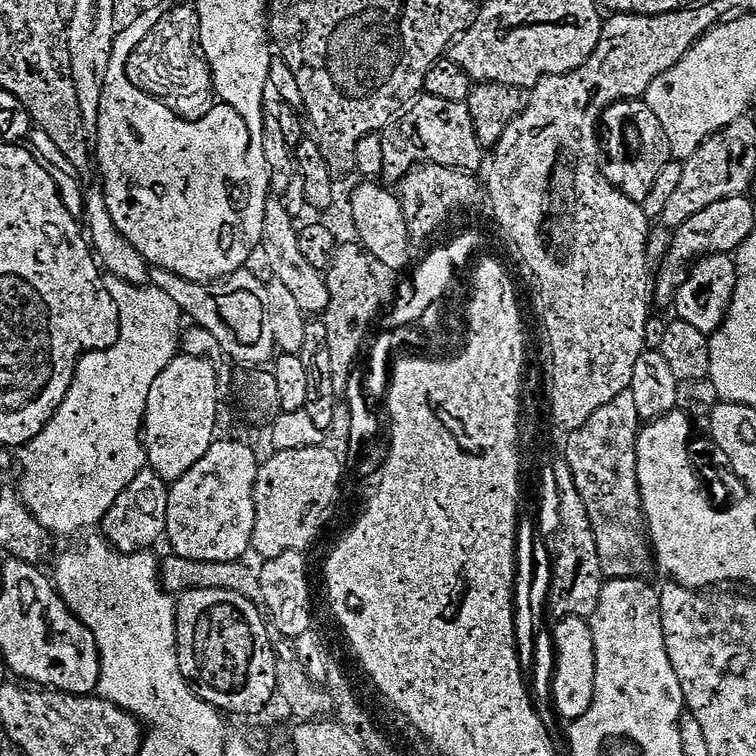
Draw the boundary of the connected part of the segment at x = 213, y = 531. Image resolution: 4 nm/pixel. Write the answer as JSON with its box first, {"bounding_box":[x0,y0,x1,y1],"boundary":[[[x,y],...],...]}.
{"bounding_box":[166,440,258,562],"boundary":[[[213,440],[210,450],[182,478],[178,478],[168,489],[168,509],[166,510],[167,543],[172,543],[171,551],[183,560],[196,562],[230,562],[249,555],[254,530],[254,486],[258,459],[256,452],[240,440]]]}

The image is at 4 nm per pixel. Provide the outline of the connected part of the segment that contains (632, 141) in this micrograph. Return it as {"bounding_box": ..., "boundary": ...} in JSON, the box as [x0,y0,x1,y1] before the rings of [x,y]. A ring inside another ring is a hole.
{"bounding_box":[600,99,673,205],"boundary":[[[647,99],[620,100],[612,104],[604,111],[602,124],[602,159],[600,169],[604,177],[617,188],[626,198],[630,198],[635,204],[643,205],[644,199],[656,188],[664,167],[673,159],[670,142],[666,138],[666,132],[657,116],[650,110]]]}

